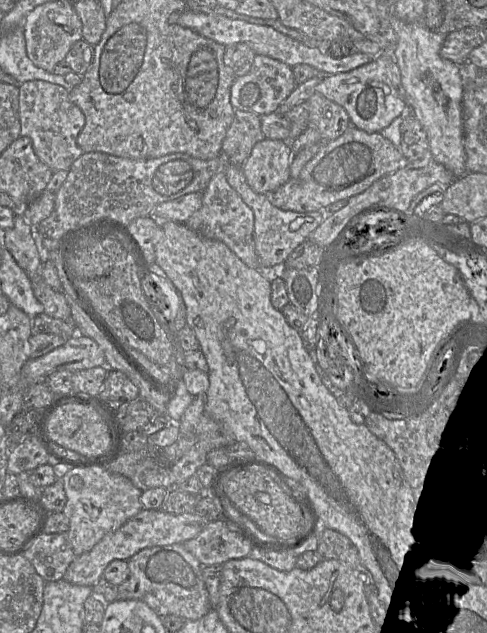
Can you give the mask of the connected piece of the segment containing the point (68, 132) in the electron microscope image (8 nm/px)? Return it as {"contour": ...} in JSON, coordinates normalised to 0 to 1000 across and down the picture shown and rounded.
{"contour":[[[88,126],[53,128],[37,134],[41,212],[64,220],[78,250],[109,272],[142,270],[150,256],[172,240],[158,226],[158,216],[172,201],[175,183],[166,172],[142,156],[142,145],[127,136]]]}

